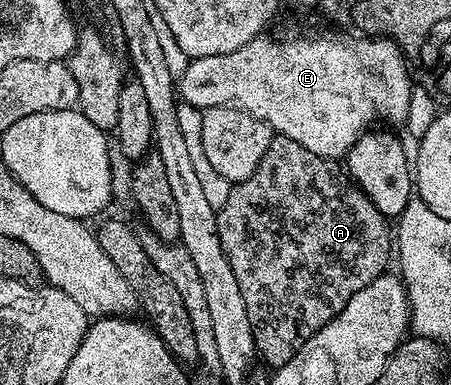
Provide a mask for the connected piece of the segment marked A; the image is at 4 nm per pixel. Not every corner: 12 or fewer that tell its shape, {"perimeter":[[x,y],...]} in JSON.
{"perimeter":[[272,137],[217,212],[258,357],[393,258],[342,165]]}

